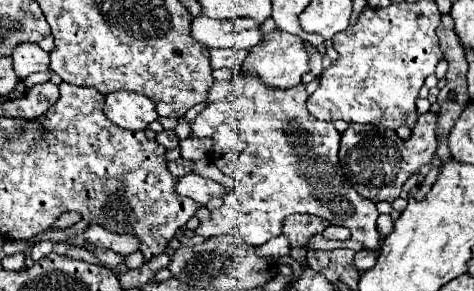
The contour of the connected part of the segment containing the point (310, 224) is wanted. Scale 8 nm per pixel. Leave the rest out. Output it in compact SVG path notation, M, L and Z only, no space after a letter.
M291 214L283 224L283 234L291 242L291 256L307 266L307 242L313 234L321 234L331 222L311 216L311 214Z

